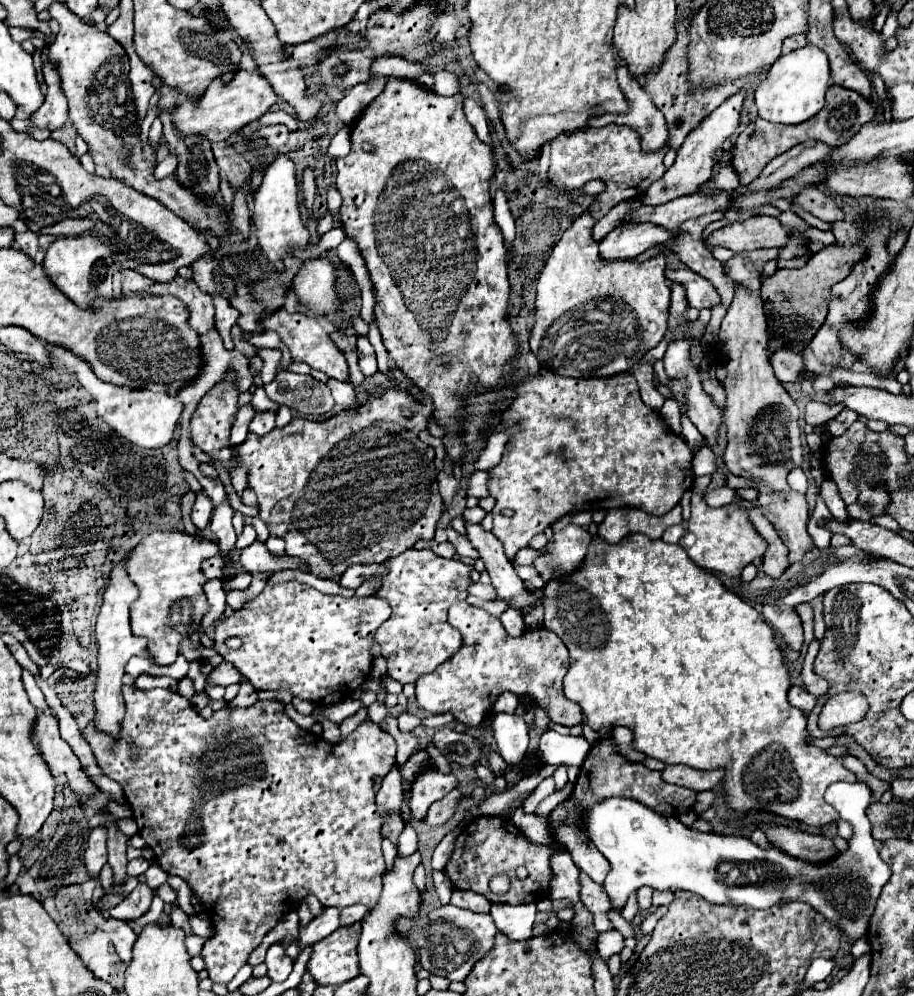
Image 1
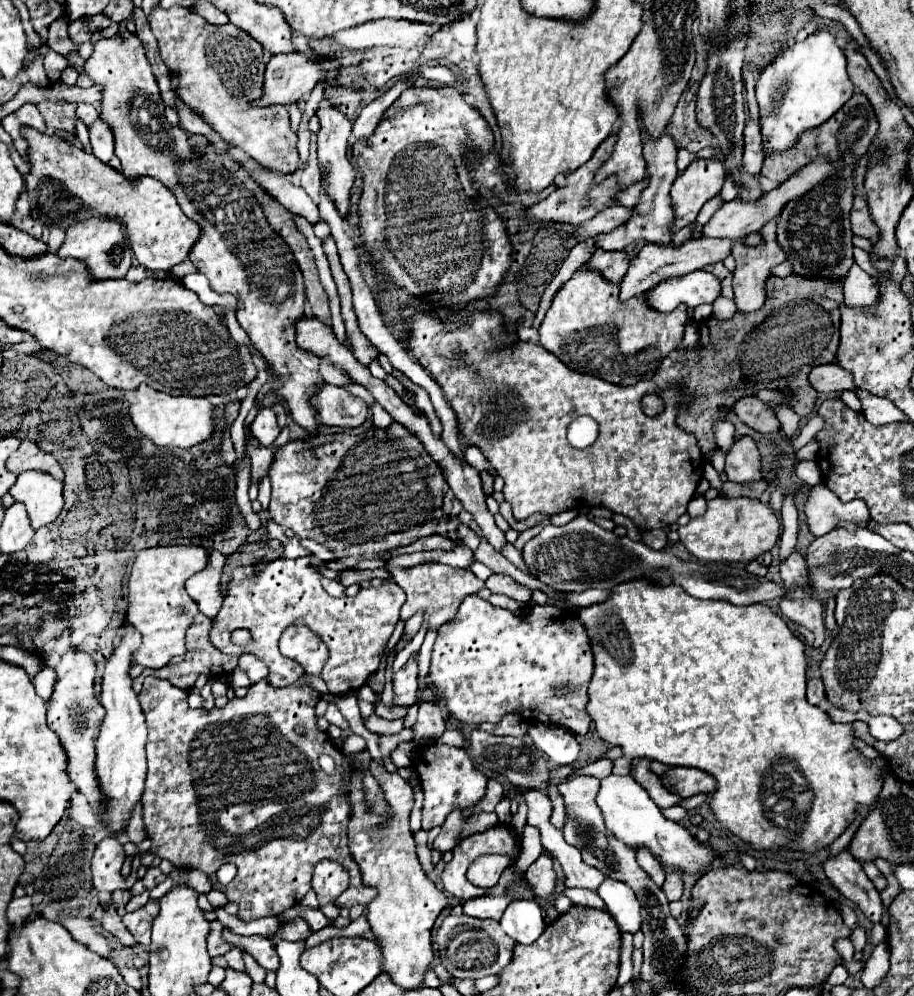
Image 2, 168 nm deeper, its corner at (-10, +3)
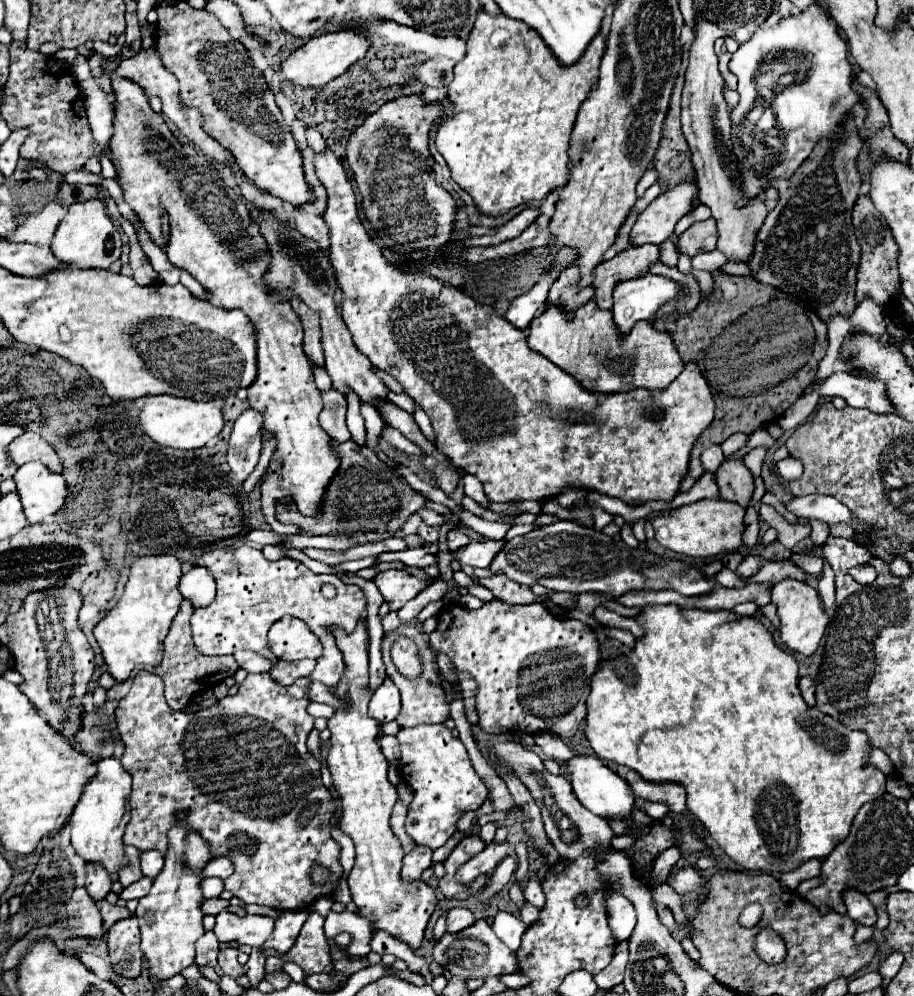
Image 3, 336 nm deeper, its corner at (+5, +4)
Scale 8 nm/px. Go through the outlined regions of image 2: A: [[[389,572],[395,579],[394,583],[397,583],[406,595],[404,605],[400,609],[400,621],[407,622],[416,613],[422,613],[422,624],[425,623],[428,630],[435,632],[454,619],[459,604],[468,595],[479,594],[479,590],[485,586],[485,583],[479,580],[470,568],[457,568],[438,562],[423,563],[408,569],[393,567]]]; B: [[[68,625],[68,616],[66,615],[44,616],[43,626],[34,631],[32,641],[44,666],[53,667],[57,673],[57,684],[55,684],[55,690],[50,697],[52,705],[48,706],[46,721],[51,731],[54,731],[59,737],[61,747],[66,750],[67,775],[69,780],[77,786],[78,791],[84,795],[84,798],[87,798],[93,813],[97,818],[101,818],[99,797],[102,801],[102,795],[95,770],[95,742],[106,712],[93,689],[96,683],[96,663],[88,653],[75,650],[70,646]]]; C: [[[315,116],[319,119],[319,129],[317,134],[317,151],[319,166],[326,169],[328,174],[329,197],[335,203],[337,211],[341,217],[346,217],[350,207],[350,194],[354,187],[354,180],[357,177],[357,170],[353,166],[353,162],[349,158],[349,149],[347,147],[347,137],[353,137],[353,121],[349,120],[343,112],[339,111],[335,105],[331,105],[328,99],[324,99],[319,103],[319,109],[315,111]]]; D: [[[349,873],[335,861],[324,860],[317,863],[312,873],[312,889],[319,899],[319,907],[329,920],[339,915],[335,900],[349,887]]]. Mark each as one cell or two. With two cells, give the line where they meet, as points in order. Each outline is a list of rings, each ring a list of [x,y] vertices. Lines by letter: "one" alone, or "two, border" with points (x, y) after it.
A: one
B: one
C: one
D: one

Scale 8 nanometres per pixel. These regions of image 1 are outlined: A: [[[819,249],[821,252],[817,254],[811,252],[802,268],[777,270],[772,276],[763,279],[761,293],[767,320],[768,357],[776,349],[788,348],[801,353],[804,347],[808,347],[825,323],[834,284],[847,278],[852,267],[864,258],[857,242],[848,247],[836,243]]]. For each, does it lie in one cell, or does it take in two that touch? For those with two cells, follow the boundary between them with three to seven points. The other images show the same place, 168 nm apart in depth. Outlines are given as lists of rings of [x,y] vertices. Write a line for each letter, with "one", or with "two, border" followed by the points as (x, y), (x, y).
A: one

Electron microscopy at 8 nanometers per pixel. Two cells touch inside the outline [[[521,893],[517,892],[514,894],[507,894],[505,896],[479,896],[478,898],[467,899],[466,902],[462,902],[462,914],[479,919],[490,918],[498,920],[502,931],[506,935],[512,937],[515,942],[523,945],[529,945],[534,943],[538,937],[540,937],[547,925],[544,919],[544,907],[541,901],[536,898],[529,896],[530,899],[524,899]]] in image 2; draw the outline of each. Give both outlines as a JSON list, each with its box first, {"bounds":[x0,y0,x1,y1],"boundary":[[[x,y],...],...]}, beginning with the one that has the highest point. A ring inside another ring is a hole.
[{"bounds":[462,893,521,920],"boundary":[[[521,893],[507,894],[505,896],[479,896],[462,902],[462,914],[479,919],[490,918],[500,920],[509,903],[520,898]]]},{"bounds":[499,896,547,945],"boundary":[[[532,896],[527,901],[524,897],[509,903],[499,922],[502,931],[515,942],[529,945],[545,932],[547,925],[544,919],[545,909],[539,907],[542,905],[541,901]]]}]

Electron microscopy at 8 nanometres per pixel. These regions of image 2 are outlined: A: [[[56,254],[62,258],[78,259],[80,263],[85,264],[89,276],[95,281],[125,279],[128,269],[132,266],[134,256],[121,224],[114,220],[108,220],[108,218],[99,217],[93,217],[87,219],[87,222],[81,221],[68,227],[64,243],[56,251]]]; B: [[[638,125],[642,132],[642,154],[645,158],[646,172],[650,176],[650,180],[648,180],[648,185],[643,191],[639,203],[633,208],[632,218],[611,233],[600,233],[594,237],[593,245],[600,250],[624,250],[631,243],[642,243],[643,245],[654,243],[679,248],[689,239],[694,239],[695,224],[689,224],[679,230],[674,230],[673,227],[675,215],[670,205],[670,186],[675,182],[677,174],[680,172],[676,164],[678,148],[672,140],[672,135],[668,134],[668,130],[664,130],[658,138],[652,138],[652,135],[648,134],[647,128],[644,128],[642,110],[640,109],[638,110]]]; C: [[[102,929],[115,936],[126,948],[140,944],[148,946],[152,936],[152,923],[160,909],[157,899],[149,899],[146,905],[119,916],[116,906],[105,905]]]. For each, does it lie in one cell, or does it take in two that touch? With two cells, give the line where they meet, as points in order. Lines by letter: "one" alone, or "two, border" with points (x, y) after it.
A: one
B: one
C: two, border (122, 916), (123, 925), (138, 943)

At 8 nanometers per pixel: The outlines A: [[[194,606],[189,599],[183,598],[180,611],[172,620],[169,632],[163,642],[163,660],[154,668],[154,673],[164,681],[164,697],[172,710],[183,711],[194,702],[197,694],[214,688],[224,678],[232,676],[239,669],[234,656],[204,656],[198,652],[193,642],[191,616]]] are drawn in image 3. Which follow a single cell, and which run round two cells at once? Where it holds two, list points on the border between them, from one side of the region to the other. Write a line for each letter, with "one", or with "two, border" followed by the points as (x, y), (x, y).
A: one

